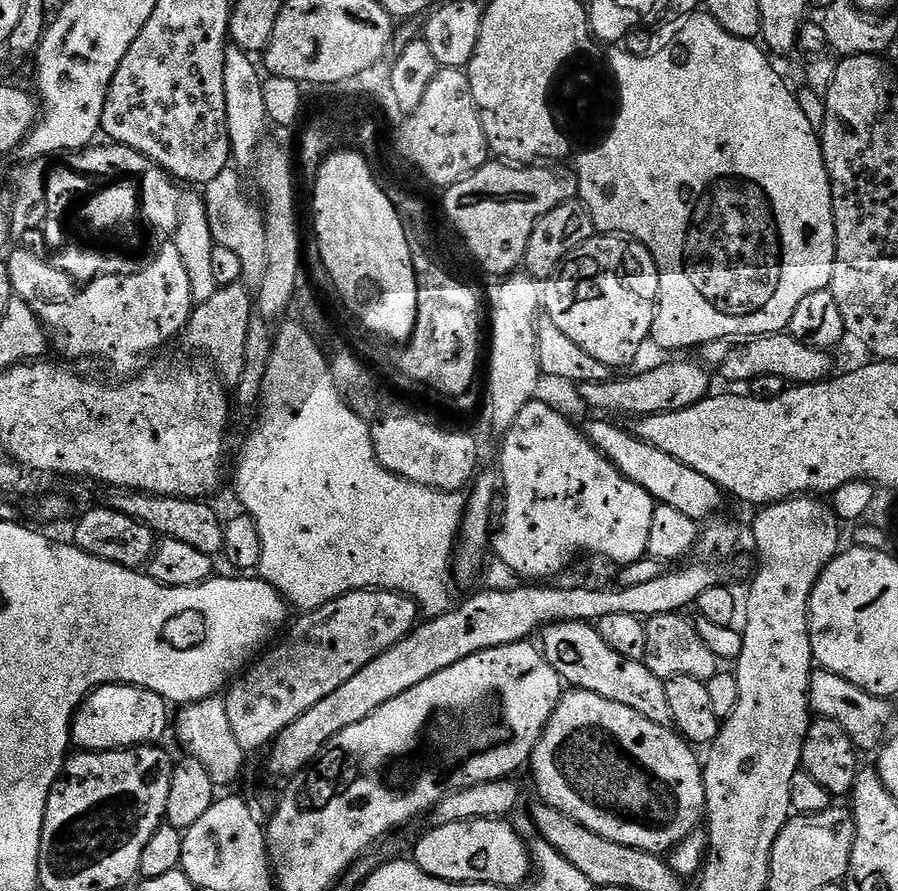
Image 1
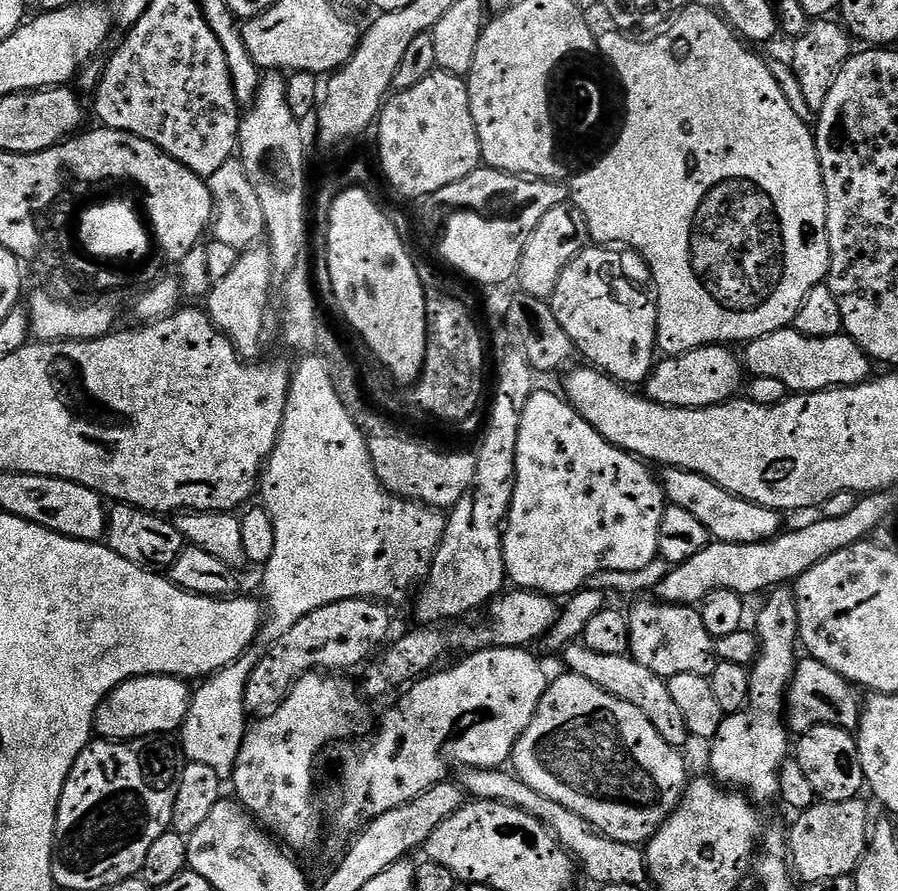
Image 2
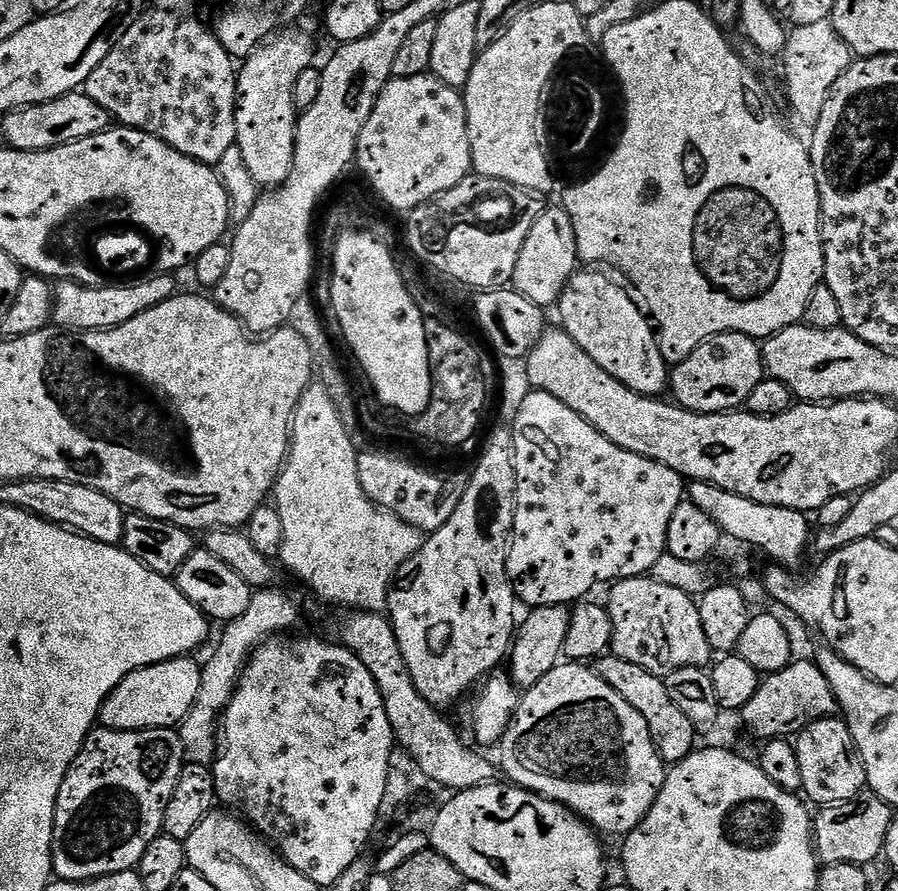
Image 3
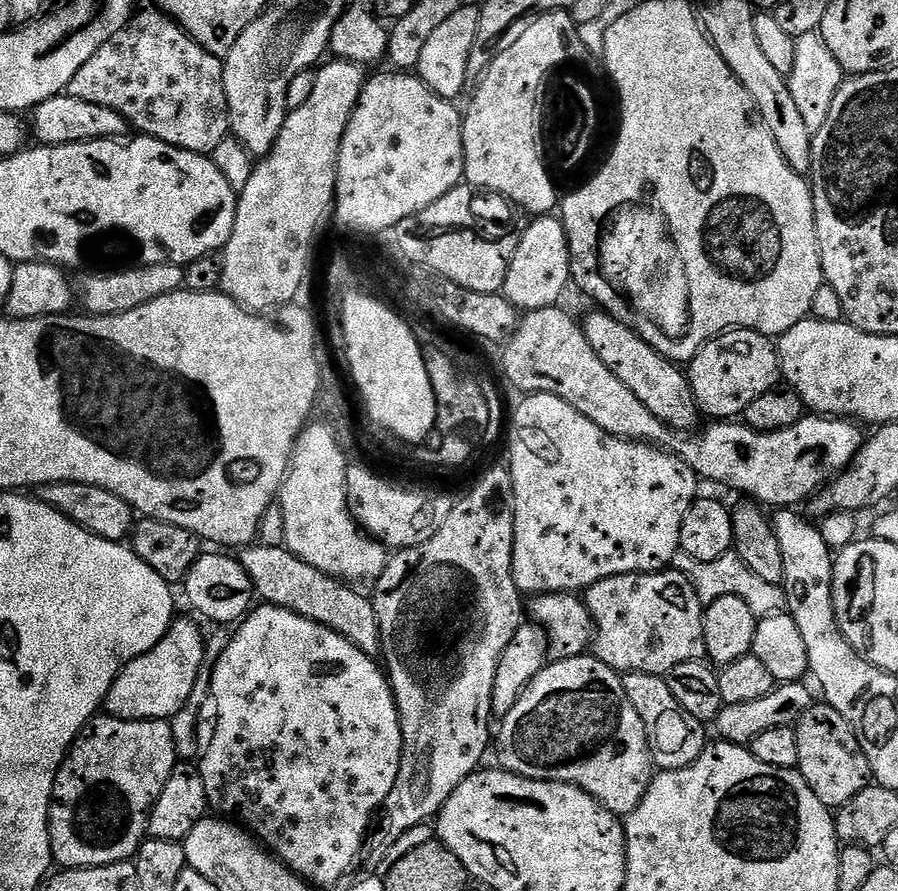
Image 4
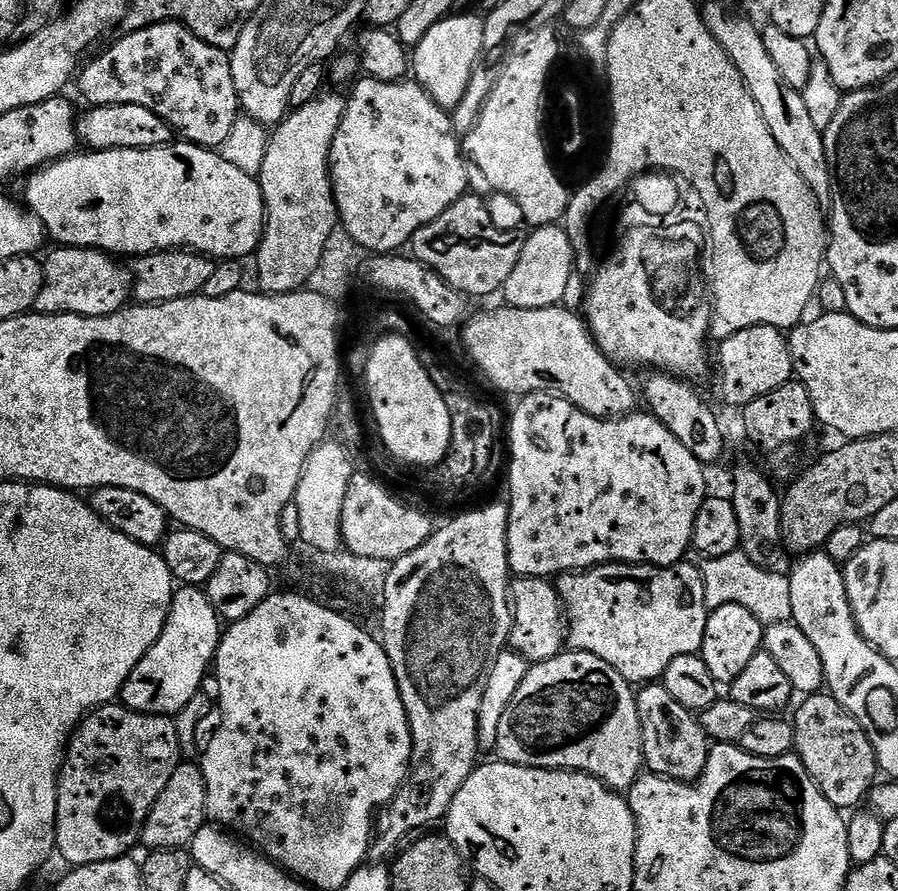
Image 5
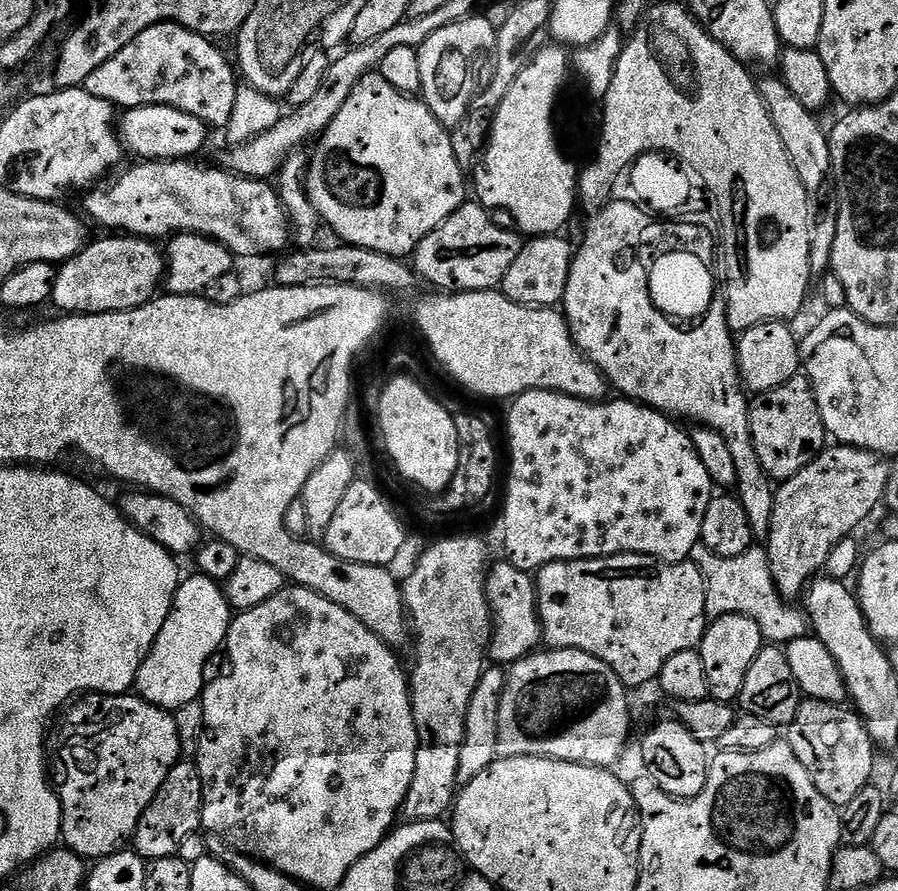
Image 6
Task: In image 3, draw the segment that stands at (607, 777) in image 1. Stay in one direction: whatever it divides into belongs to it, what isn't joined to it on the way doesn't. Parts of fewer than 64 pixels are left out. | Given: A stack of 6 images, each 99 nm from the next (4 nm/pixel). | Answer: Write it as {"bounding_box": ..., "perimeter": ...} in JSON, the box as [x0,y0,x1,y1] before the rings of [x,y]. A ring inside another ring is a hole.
{"bounding_box":[498,662,666,838],"perimeter":[[[580,662],[557,664],[542,682],[519,697],[516,713],[500,739],[498,751],[499,767],[516,787],[565,804],[597,833],[609,832],[617,838],[633,832],[642,818],[650,814],[650,806],[654,806],[666,775],[666,761],[656,749],[646,718],[642,718],[642,714],[638,714],[638,710],[634,710],[634,706],[591,667]]]}

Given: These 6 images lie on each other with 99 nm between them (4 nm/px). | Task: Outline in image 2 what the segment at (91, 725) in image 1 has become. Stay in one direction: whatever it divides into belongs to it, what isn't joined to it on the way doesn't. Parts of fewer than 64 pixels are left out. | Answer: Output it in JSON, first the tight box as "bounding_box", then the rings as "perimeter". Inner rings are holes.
{"bounding_box":[94,676,190,740],"perimeter":[[[136,676],[119,684],[96,708],[94,732],[105,740],[142,740],[175,733],[188,712],[190,688],[179,676]]]}

